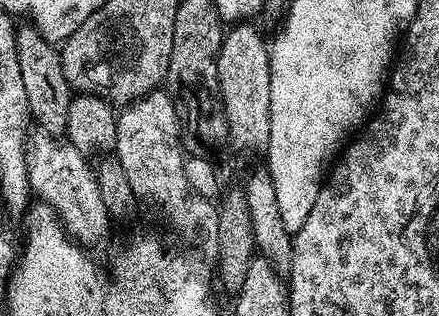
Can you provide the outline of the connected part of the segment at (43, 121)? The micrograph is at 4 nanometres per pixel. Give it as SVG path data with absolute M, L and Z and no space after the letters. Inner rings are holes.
M25 24L17 29L17 58L19 71L23 75L23 91L27 91L29 113L36 124L38 121L38 128L42 132L50 133L52 137L61 137L67 129L68 111L75 93L69 88L63 75L63 63L58 46L48 41L36 25Z

